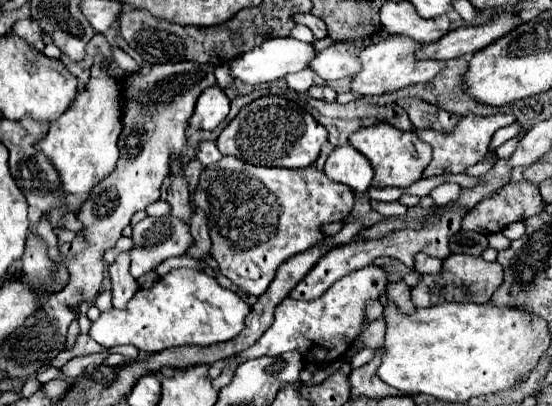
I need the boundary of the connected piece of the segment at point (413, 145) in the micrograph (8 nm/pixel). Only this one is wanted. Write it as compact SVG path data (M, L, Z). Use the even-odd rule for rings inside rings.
M381 122L375 126L363 126L363 130L357 130L355 134L351 134L349 144L369 158L375 170L375 178L371 182L371 186L375 188L387 188L387 186L407 188L421 178L421 172L431 162L431 146L419 140L415 130L407 130L407 132L397 130L387 122Z

